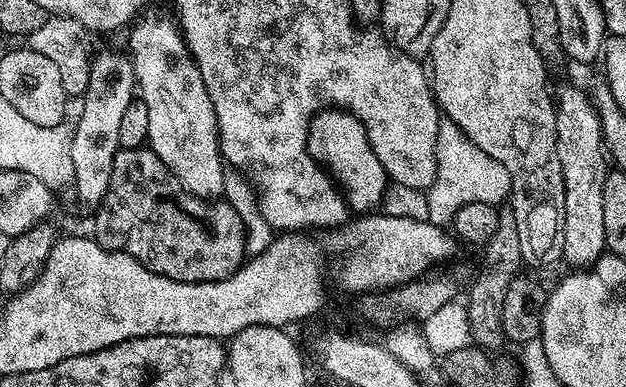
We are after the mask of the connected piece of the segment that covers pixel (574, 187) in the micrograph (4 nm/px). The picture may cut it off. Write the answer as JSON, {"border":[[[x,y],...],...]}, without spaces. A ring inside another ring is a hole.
{"border":[[[566,85],[559,93],[556,93],[556,108],[554,110],[556,115],[556,155],[560,159],[560,167],[564,175],[564,251],[562,252],[563,258],[568,262],[571,261],[571,266],[574,267],[589,267],[607,252],[604,233],[604,200],[603,191],[604,183],[608,174],[608,157],[604,152],[604,142],[602,140],[602,127],[601,119],[598,117],[598,112],[593,107],[593,102],[585,92],[581,93],[574,85]]]}

